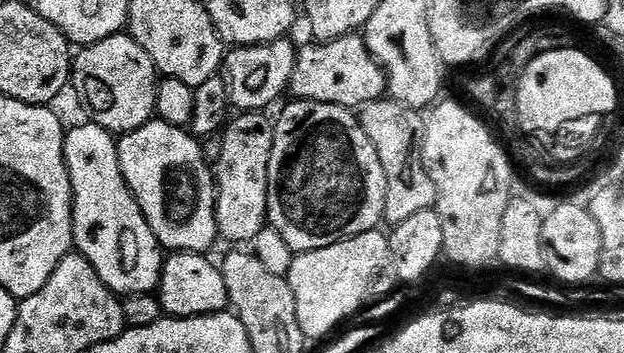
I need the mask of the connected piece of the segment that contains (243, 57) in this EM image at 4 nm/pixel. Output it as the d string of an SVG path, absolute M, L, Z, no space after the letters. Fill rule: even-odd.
M287 37L261 46L233 46L225 53L222 70L228 84L228 100L237 111L267 111L267 106L274 105L283 94L289 93L298 53L297 43L292 41Z

